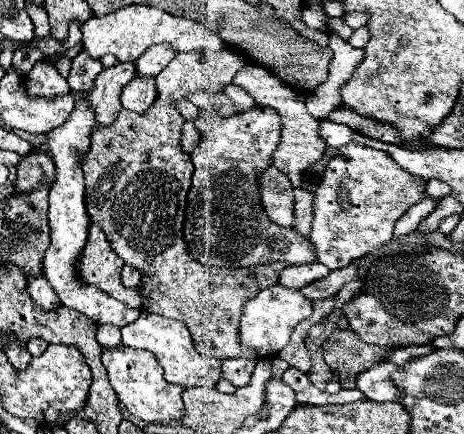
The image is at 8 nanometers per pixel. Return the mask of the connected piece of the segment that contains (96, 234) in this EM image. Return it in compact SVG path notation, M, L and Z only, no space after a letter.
M97 224L89 226L87 244L79 256L77 274L81 282L95 286L109 296L123 300L129 308L143 308L143 298L137 294L137 288L125 288L121 284L121 268L123 260L113 252L107 238L103 236L103 230Z

